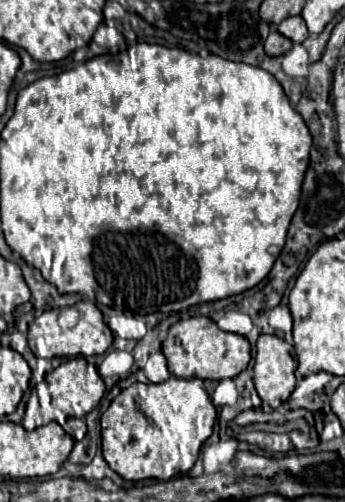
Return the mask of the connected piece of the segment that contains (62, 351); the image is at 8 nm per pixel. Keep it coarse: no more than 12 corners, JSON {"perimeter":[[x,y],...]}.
{"perimeter":[[79,301],[79,323],[63,331],[57,309],[29,325],[35,357],[89,357],[111,347],[97,305]]}

